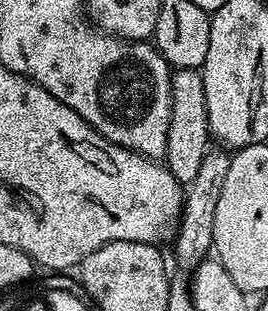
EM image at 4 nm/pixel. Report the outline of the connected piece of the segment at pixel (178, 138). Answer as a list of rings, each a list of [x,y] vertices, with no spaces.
[[[176,69],[172,72],[172,88],[170,89],[170,129],[166,149],[162,156],[168,172],[181,185],[194,181],[202,165],[202,157],[210,149],[208,118],[206,117],[206,89],[203,74],[197,69]]]

